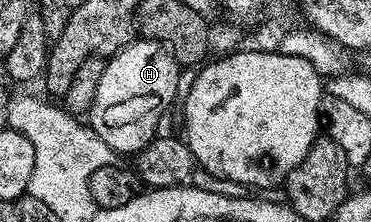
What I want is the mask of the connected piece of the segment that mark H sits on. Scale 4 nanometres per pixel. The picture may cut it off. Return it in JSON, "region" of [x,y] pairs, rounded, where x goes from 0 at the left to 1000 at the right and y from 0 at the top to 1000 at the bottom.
{"region":[[[388,171],[361,176],[291,257],[256,405],[251,491],[235,514],[237,572],[310,694],[383,685],[426,608],[423,554],[477,432],[493,306],[442,198]]]}

